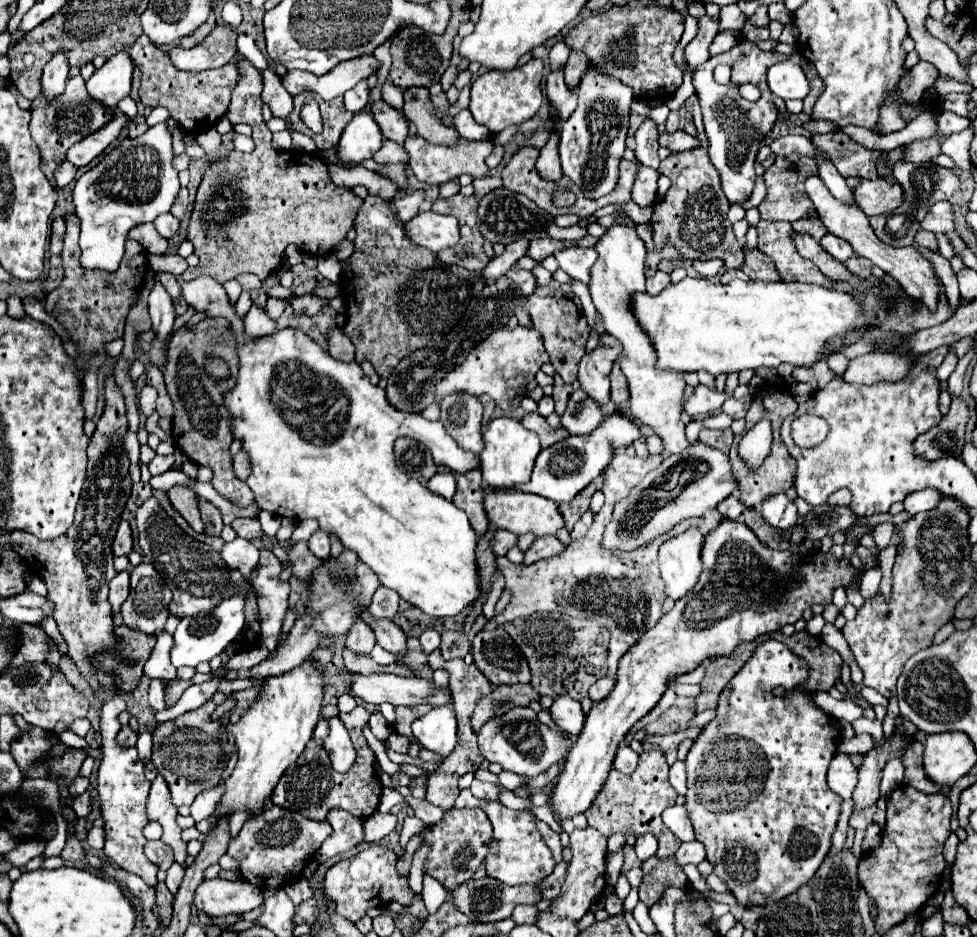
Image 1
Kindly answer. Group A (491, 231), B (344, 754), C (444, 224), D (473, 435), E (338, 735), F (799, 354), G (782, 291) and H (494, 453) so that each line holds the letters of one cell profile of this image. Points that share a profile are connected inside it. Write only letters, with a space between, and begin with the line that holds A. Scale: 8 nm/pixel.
A
B E
C
D
F G
H

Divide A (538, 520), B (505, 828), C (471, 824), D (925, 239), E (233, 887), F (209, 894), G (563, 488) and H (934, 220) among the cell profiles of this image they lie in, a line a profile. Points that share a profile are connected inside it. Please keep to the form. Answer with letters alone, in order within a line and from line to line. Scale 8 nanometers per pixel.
A
B
C
D
E F
G
H

